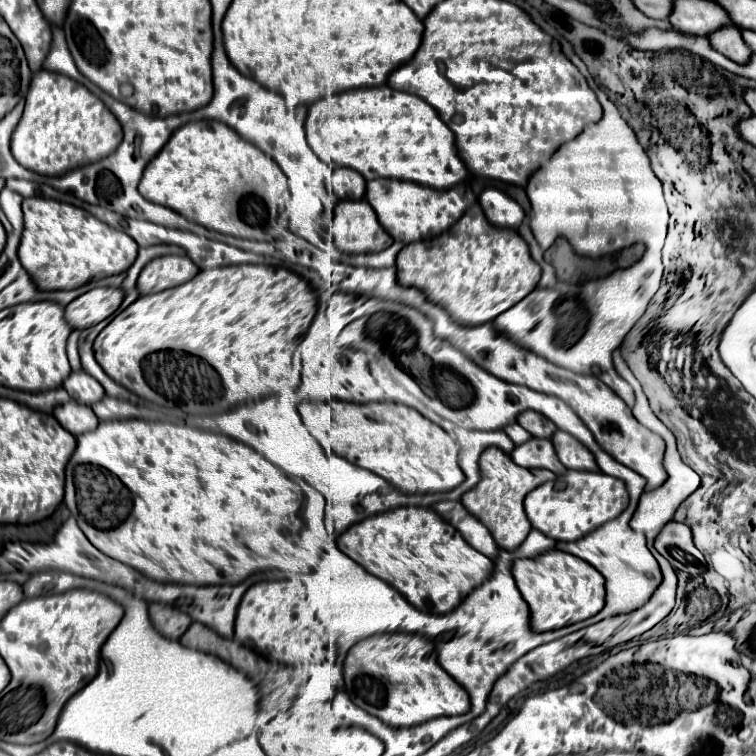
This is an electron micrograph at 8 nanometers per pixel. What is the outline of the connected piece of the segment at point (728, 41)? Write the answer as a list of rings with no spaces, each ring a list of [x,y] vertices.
[[[722,27],[722,31],[716,31],[714,35],[710,35],[710,41],[712,41],[712,47],[718,53],[722,53],[728,59],[732,59],[734,63],[738,63],[738,65],[750,63],[752,51],[742,41],[740,29],[736,29],[736,27]]]

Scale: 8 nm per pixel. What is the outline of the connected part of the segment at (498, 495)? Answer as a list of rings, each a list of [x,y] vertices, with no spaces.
[[[488,447],[480,455],[480,471],[482,471],[480,483],[474,489],[470,489],[468,493],[464,493],[460,503],[488,527],[488,531],[492,533],[492,537],[500,549],[512,551],[512,549],[520,547],[520,543],[532,531],[532,525],[524,513],[524,497],[538,485],[556,479],[556,475],[548,469],[518,467],[510,459],[510,455],[498,447]]]

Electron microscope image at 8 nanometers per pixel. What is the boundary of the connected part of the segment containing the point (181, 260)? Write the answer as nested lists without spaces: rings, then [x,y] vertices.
[[[166,255],[152,259],[138,277],[138,291],[140,295],[158,293],[170,289],[174,285],[182,285],[190,281],[198,273],[198,267],[192,263],[190,257],[180,255]]]

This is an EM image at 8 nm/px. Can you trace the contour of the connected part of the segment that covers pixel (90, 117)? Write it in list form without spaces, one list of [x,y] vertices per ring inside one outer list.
[[[40,69],[38,73],[34,73],[30,81],[26,107],[24,107],[18,127],[12,133],[10,145],[12,145],[12,155],[14,159],[18,159],[18,163],[22,163],[30,171],[52,177],[52,175],[64,175],[66,171],[72,171],[74,167],[84,167],[86,163],[104,159],[108,153],[116,151],[120,141],[122,141],[122,127],[118,119],[108,111],[108,107],[94,93],[90,93],[84,85],[80,85],[78,81],[66,75]]]

